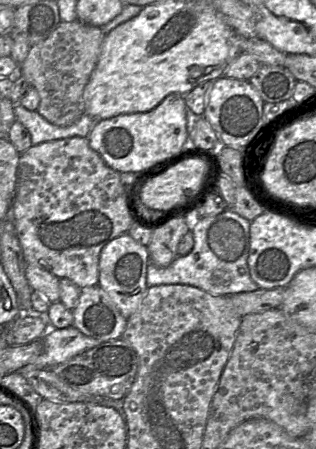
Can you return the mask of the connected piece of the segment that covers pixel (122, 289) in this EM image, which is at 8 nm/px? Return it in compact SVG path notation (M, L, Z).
M128 233L108 242L100 252L98 286L107 293L126 319L138 309L147 292L146 276L149 261L150 255L147 246L135 241Z

